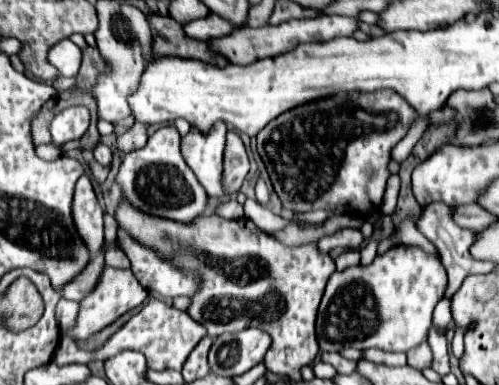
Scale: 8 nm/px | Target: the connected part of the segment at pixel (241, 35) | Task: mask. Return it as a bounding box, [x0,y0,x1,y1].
[214,16,360,64]

